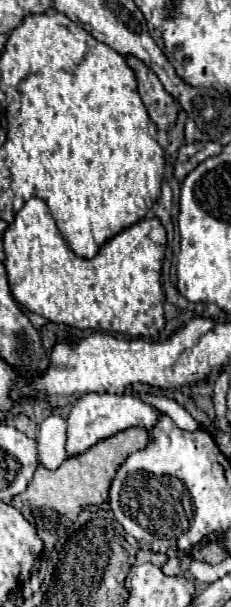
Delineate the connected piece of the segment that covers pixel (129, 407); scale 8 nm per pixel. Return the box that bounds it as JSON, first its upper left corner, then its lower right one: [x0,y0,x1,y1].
[66,394,160,456]

